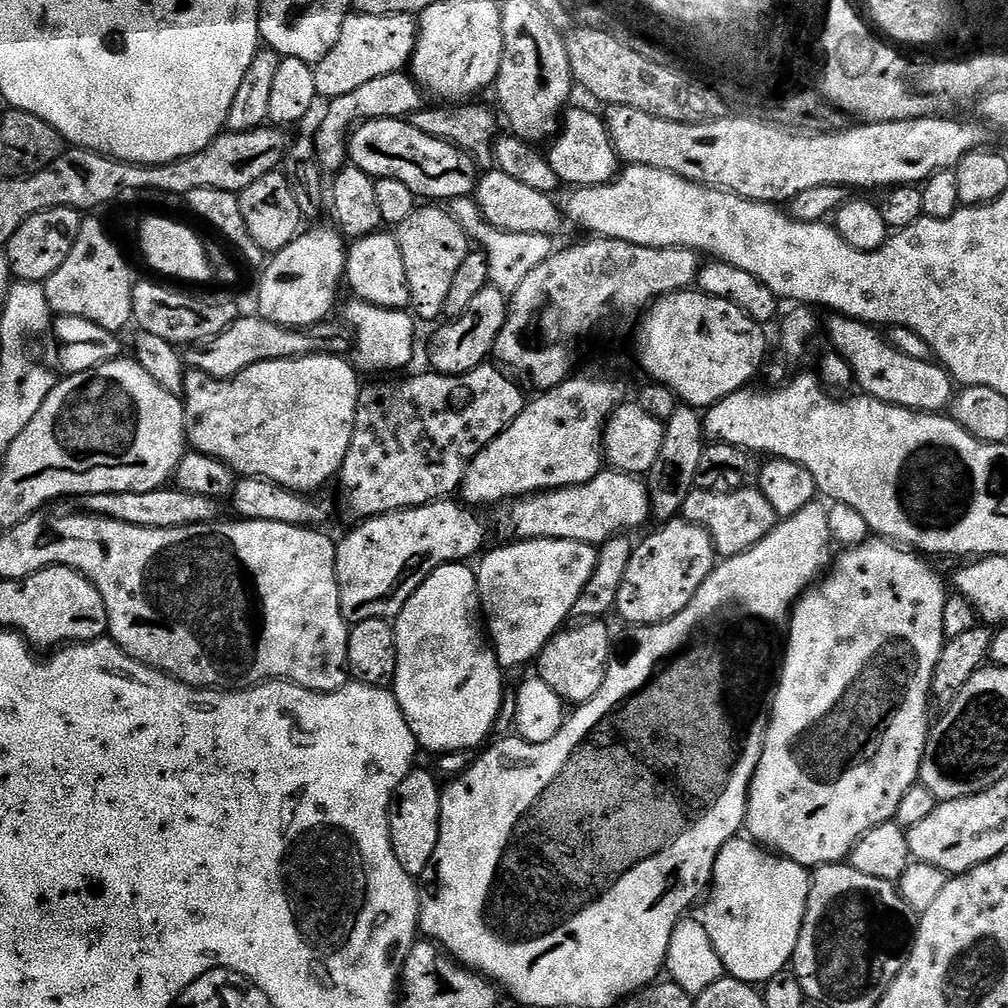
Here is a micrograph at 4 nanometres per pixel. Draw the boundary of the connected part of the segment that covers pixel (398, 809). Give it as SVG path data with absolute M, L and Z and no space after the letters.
M414 770L398 786L388 810L388 825L392 835L394 854L402 862L402 870L414 878L423 877L430 858L434 858L434 846L438 846L440 833L441 785L428 770Z

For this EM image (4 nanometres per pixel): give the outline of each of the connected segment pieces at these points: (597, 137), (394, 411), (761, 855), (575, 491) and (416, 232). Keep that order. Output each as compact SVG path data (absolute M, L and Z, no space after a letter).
M575 106L563 113L562 123L547 149L548 164L558 174L561 185L589 188L599 184L609 184L618 175L616 148L608 136L608 125L592 112L583 112Z
M485 362L479 364L472 372L467 372L461 376L444 376L435 370L427 371L422 373L421 376L408 376L405 380L388 380L385 384L365 383L361 387L360 397L358 398L358 410L354 414L354 438L350 438L350 450L346 450L346 458L342 462L338 477L338 485L340 484L341 488L340 512L346 519L352 520L351 522L363 522L372 520L376 516L381 516L387 512L397 512L407 508L417 508L423 504L432 504L435 500L442 500L459 493L464 482L464 475L473 458L490 441L498 438L498 434L502 434L502 430L506 426L510 426L510 422L514 422L514 418L518 418L518 414L522 414L526 403L525 389L517 384L515 379L505 369L497 366L495 363Z
M737 838L722 846L714 862L702 921L731 979L762 986L791 965L811 885L809 869L803 864L788 860L751 839Z
M602 470L585 484L521 497L511 501L507 508L504 520L512 527L516 535L513 537L520 540L569 540L593 546L605 544L611 536L631 533L631 528L649 523L652 514L647 483L641 477L615 470Z
M420 206L406 222L402 222L394 232L398 246L402 250L402 263L406 265L406 282L410 286L411 311L421 321L441 319L446 294L450 294L450 282L454 273L470 251L470 237L451 211L444 206Z

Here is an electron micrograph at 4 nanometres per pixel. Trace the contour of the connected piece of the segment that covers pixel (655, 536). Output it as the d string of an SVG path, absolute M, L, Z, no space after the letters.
M683 518L665 520L657 528L660 529L650 533L641 544L637 543L633 547L630 566L626 566L626 574L622 574L622 586L618 590L614 612L615 615L620 615L628 626L661 624L674 618L682 610L686 610L686 606L690 606L702 582L710 578L718 563L716 547L706 529L699 528Z

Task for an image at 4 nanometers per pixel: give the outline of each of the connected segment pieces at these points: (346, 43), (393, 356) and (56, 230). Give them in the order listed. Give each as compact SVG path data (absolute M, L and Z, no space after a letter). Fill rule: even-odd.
M349 14L346 22L342 22L342 34L338 34L334 50L330 50L330 54L326 54L326 58L314 66L317 97L331 98L350 94L350 90L358 90L358 86L374 78L404 72L416 49L417 27L417 17L412 14Z
M355 298L349 301L344 308L344 316L348 319L347 327L350 332L350 327L352 327L354 352L356 348L355 367L362 372L363 370L398 370L406 367L416 352L417 321L413 313L399 308L374 306ZM354 335L356 335L356 340Z
M51 208L34 213L8 240L6 251L11 275L20 282L43 282L66 262L74 241L78 239L78 230L82 216L74 208Z

